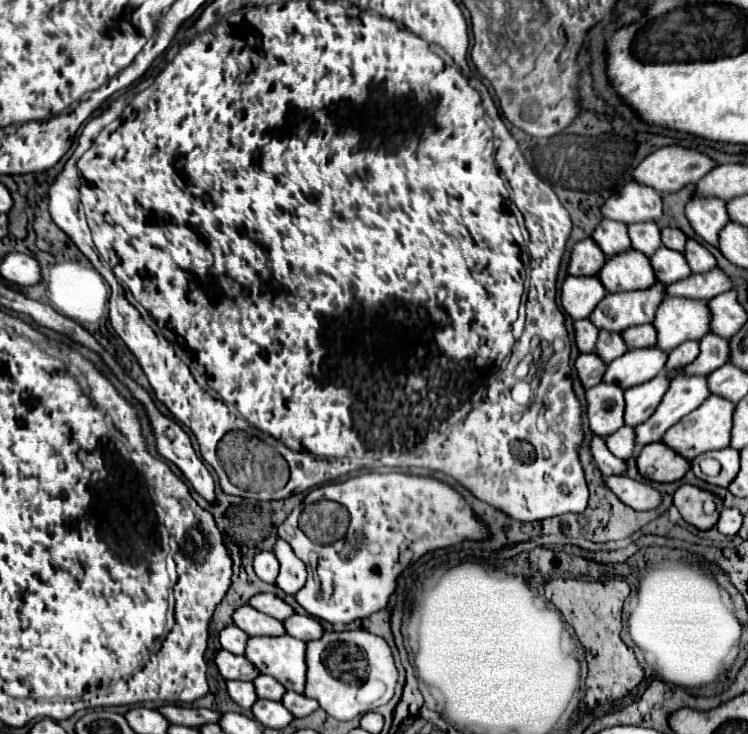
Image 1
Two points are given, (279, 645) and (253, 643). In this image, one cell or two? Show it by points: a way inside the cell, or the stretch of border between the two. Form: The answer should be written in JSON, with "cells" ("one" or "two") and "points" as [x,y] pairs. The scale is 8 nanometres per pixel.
{"cells":"one","points":[[268,652]]}

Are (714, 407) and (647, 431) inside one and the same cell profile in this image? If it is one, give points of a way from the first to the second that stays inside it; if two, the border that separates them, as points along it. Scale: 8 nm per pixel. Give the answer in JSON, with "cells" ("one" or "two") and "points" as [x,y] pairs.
{"cells":"two","points":[[659,441],[666,433],[666,430],[669,430],[676,422],[679,422],[690,412],[696,410],[711,395]]}

